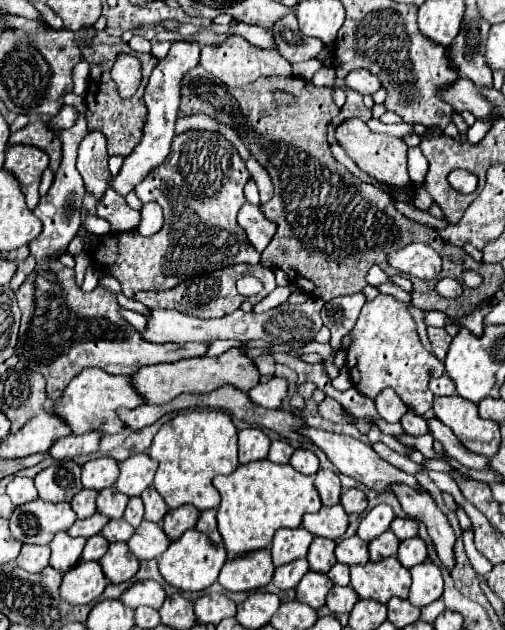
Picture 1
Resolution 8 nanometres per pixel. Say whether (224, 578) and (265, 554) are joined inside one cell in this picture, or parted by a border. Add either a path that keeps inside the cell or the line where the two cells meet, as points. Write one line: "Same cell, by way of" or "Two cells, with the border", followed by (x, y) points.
Same cell, by way of (243, 563)

